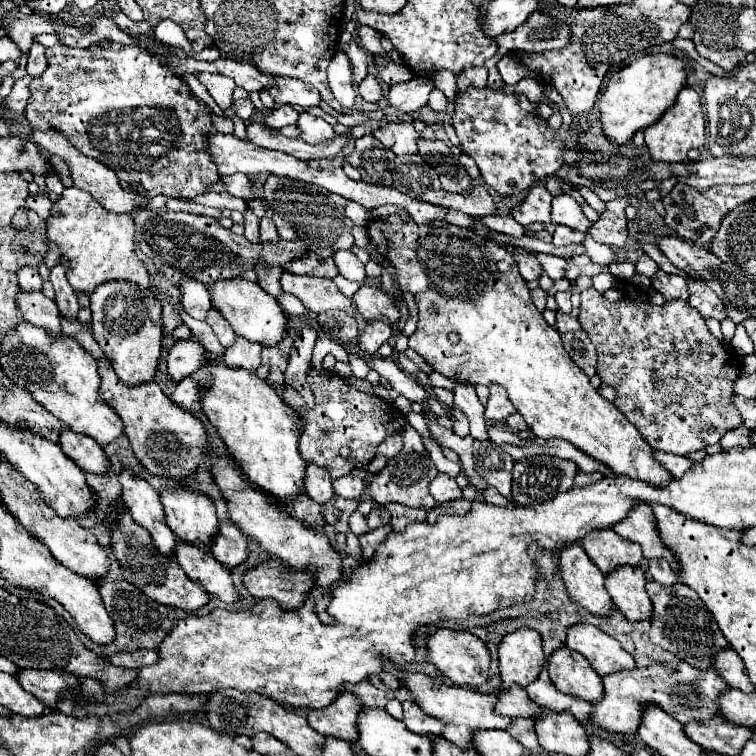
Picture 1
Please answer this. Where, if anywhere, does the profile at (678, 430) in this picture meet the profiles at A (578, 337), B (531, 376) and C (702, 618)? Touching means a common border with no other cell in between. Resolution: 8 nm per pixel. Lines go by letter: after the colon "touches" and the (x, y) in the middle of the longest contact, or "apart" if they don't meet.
A: touches (593, 345)
B: touches (632, 424)
C: apart

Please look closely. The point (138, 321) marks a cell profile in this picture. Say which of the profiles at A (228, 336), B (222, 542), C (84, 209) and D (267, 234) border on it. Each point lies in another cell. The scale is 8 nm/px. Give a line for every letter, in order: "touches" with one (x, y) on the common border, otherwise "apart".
A: apart
B: apart
C: touches (121, 280)
D: apart

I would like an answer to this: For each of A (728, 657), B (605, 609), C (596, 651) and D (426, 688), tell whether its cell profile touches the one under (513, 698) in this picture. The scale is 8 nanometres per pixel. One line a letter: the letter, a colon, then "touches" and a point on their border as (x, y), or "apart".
A: apart
B: apart
C: apart
D: touches (496, 710)

